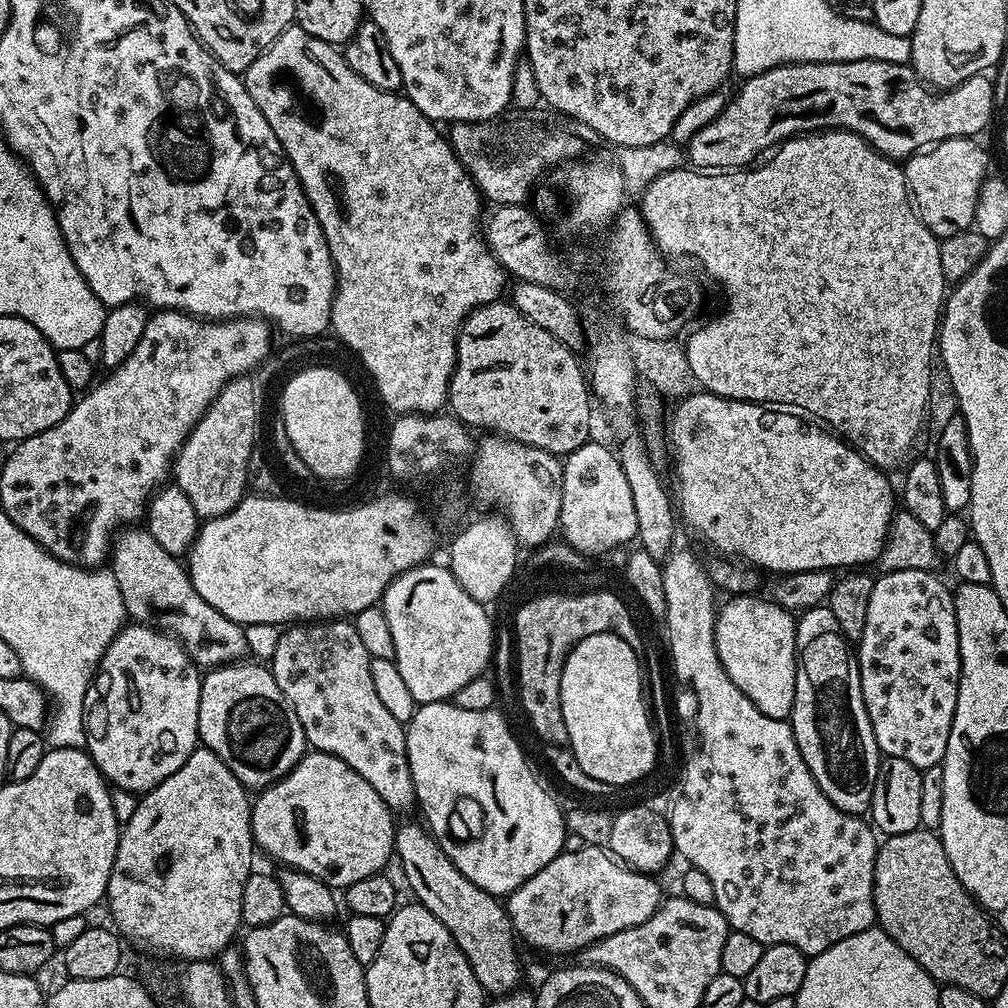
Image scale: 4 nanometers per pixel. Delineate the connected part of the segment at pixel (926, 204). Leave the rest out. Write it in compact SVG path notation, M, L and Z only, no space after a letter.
M954 138L908 157L903 165L910 199L916 215L937 238L945 238L973 227L978 190L989 175L988 156L972 138Z

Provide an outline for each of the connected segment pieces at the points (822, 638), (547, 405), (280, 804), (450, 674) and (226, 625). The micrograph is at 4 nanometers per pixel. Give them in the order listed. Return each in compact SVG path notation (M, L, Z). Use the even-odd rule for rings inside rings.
M826 606L809 608L799 613L796 621L796 689L790 723L798 742L798 750L810 774L818 786L822 786L822 794L826 794L826 798L830 798L838 810L848 812L851 816L863 817L872 806L874 782L878 778L882 753L876 745L874 730L866 714L860 685L860 666L850 641L844 637L834 614Z
M497 302L494 304L483 304L481 308L475 308L474 311L469 314L467 319L464 320L464 324L460 328L460 336L456 340L456 369L452 372L452 381L448 387L448 403L447 407L450 409L451 415L455 416L456 419L461 420L469 429L477 430L476 428L485 428L483 431L488 434L495 434L497 436L506 436L509 440L516 440L520 444L525 444L526 446L534 446L538 450L546 450L551 456L557 458L563 458L568 455L568 453L578 450L583 444L589 443L590 437L588 436L592 432L592 404L594 408L594 400L590 395L590 384L586 379L586 372L583 367L572 368L576 364L577 353L573 349L568 348L562 342L558 342L558 338L554 338L546 330L542 330L542 326L538 326L534 322L530 322L527 318L521 314L516 307L514 307L511 302Z
M315 750L305 751L290 771L259 793L252 806L252 839L255 847L268 856L281 860L281 865L297 868L299 872L310 874L327 884L333 890L343 890L361 878L379 876L385 871L388 859L393 859L396 851L397 821L388 804L342 758Z
M432 563L419 564L393 578L382 601L386 622L390 622L390 635L394 638L398 671L406 681L410 694L414 694L417 705L451 701L458 690L466 686L466 682L485 675L487 668L484 667L492 660L492 620L488 617L489 609L470 598L470 594L458 586L455 571L451 567Z
M128 526L115 533L110 549L110 571L118 582L118 590L122 590L125 613L135 623L149 626L157 624L167 635L179 640L197 668L201 670L220 668L224 664L243 661L249 655L243 627L226 618L226 614L214 610L214 606L210 606L210 602L206 602L206 598L202 598L202 594L194 590L187 567L177 557L166 554L166 550L162 550L162 546L154 542L147 527Z

